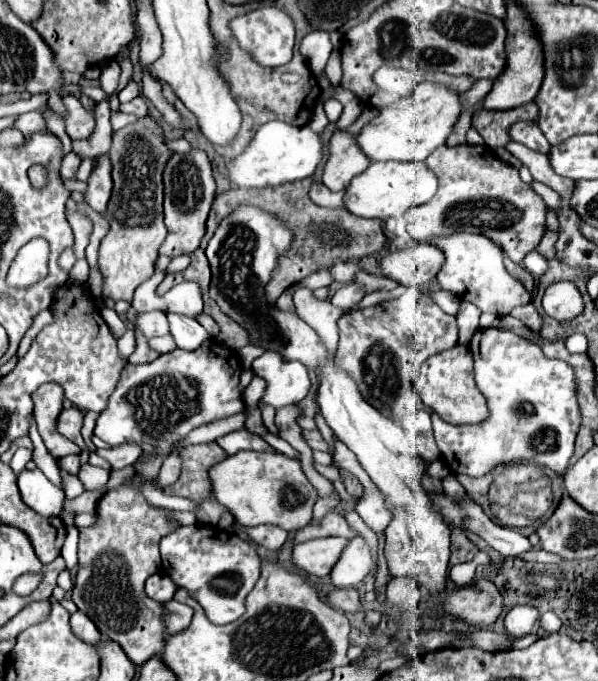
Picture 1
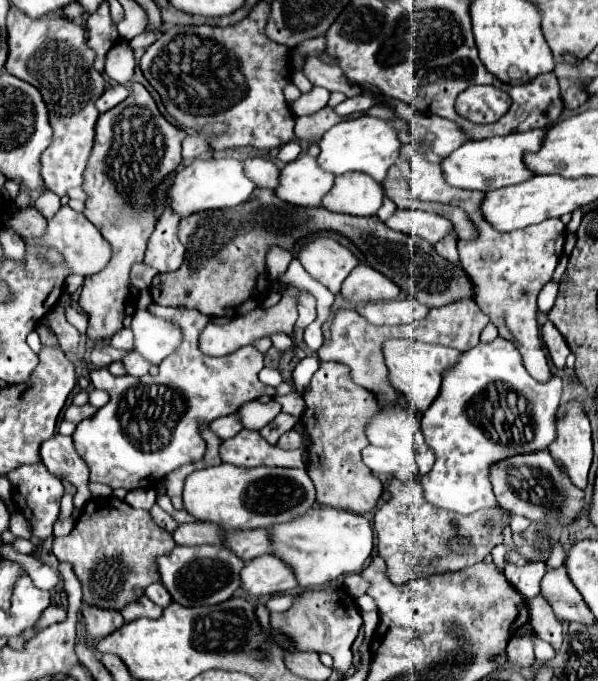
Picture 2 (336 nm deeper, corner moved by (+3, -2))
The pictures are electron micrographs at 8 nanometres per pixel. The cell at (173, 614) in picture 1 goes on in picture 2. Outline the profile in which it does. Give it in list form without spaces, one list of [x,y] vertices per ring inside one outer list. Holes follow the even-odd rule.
[[[146,595],[142,599],[138,599],[136,603],[130,603],[130,607],[124,607],[120,613],[124,617],[124,621],[134,621],[134,619],[140,619],[140,617],[160,617],[162,615],[162,607],[158,607],[156,603],[152,603]]]

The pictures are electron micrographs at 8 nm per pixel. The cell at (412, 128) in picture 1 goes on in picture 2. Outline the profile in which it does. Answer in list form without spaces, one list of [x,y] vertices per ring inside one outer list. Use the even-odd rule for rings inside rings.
[[[370,115],[334,125],[332,129],[326,131],[326,135],[318,145],[320,145],[318,163],[326,171],[334,175],[342,175],[348,171],[364,171],[370,177],[374,177],[378,183],[386,181],[388,169],[400,161],[400,149],[402,149],[398,131],[388,121]]]

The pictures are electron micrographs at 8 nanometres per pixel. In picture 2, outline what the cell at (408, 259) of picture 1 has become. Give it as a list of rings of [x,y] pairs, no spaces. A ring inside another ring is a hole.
[[[368,265],[354,267],[354,271],[342,283],[342,295],[354,303],[398,299],[400,291],[402,289],[398,285]]]

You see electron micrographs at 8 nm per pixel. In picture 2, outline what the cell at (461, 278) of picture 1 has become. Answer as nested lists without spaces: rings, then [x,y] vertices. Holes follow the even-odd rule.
[[[398,209],[386,221],[386,225],[390,229],[398,229],[408,235],[420,237],[420,239],[428,241],[430,245],[436,245],[446,235],[454,235],[454,225],[448,219],[434,215],[434,213],[416,211],[416,209]]]

